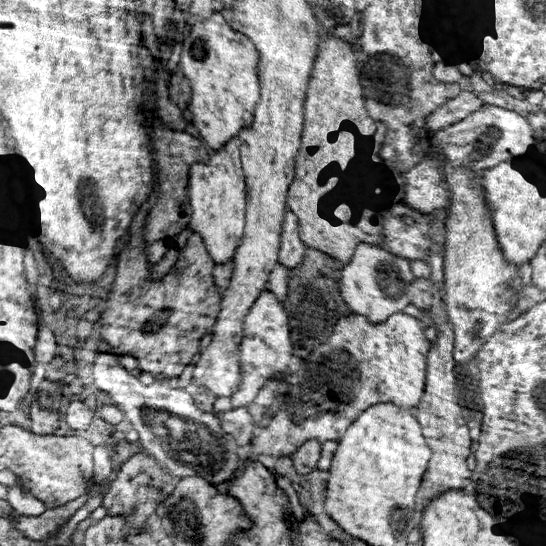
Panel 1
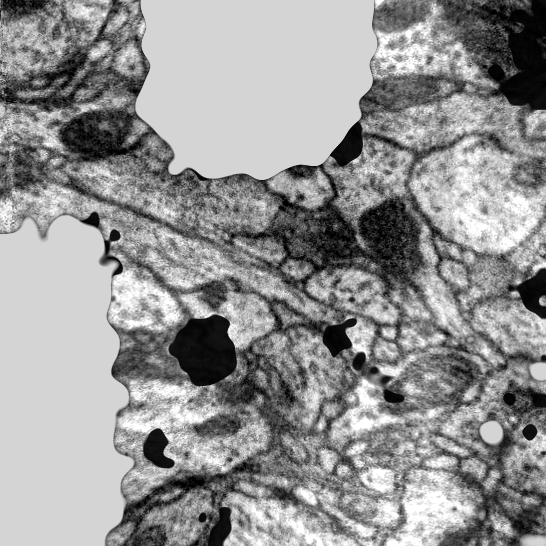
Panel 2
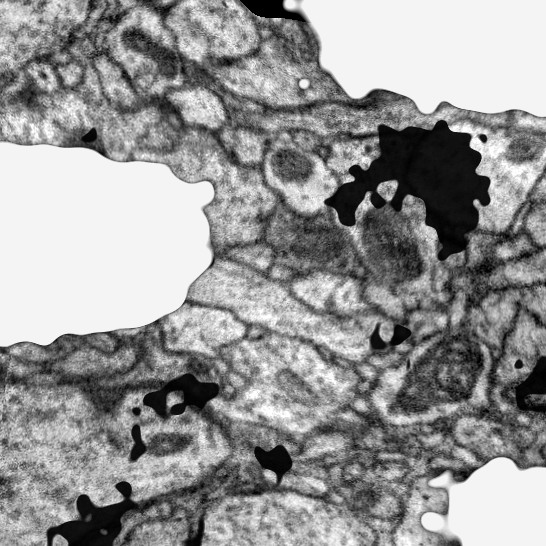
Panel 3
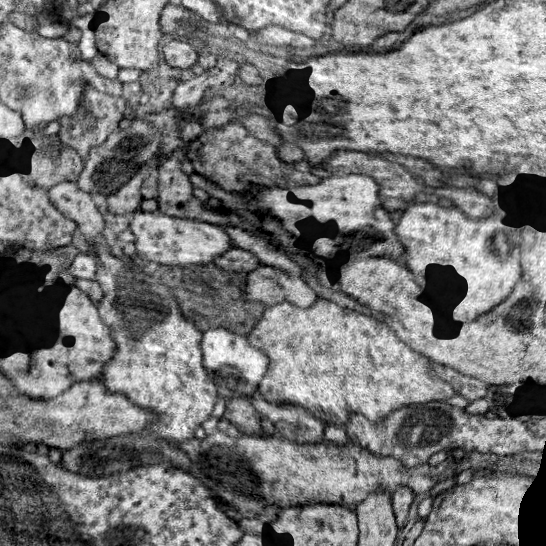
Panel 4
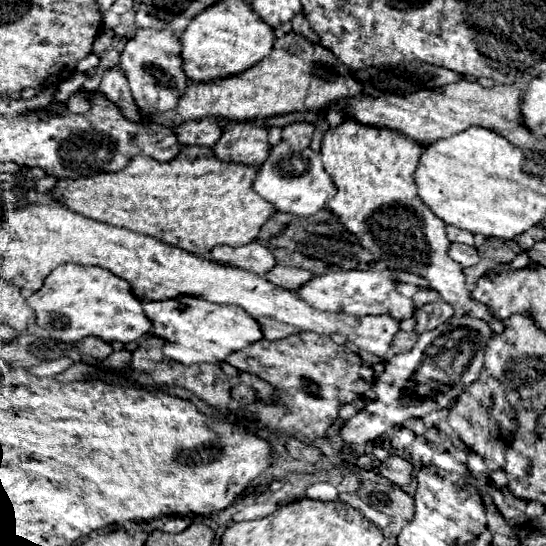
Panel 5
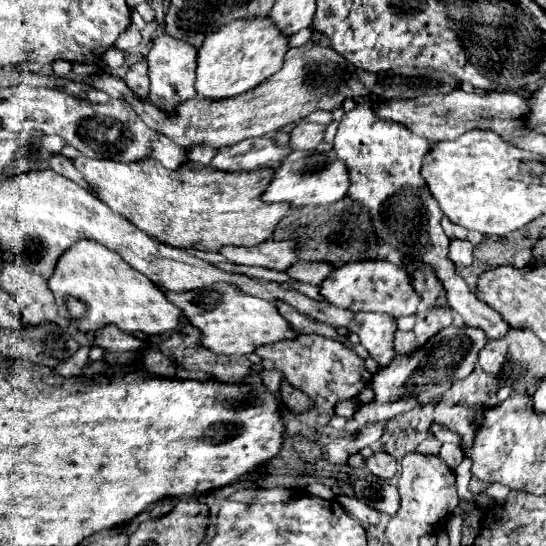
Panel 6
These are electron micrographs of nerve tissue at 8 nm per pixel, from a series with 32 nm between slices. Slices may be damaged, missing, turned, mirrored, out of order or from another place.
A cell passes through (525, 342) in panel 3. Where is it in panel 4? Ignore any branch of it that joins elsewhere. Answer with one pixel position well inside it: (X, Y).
(43, 161)

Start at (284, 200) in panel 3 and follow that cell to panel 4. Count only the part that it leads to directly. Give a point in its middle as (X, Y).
(235, 367)

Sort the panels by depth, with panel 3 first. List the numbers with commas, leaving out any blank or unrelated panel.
3, 1, 5, 2, 6, 4

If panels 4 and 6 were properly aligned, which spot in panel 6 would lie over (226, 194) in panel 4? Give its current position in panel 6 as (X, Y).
(330, 338)

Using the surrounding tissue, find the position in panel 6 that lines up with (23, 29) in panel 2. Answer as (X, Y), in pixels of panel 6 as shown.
(47, 7)

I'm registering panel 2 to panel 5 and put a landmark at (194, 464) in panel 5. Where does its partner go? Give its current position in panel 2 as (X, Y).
(201, 434)

